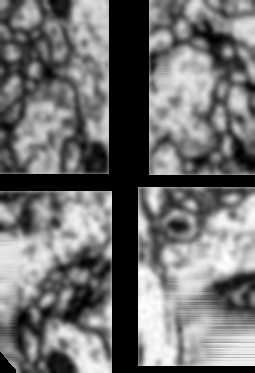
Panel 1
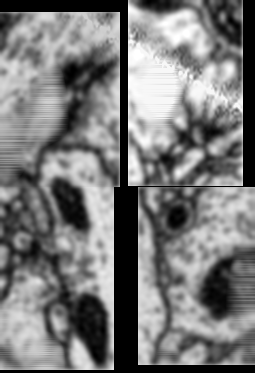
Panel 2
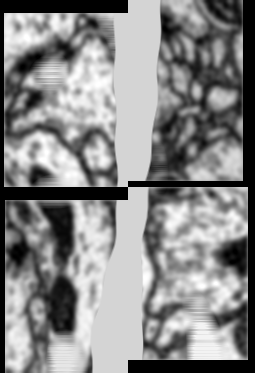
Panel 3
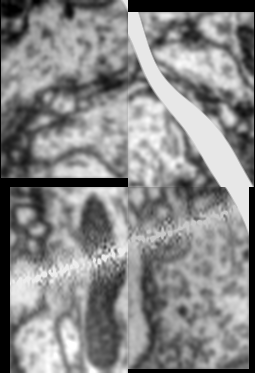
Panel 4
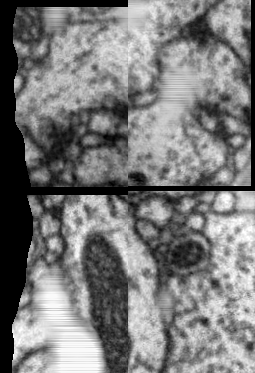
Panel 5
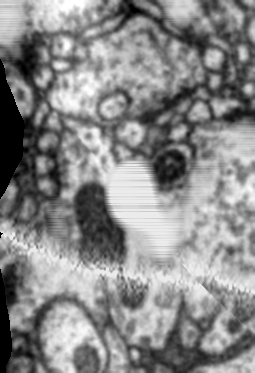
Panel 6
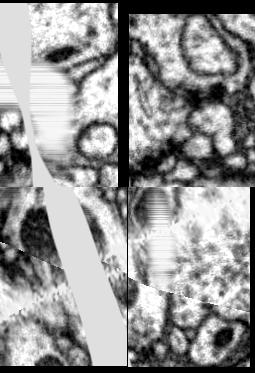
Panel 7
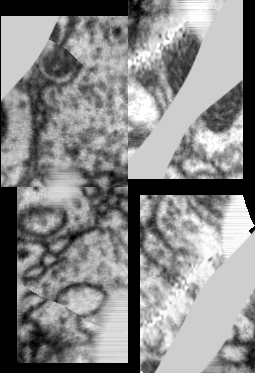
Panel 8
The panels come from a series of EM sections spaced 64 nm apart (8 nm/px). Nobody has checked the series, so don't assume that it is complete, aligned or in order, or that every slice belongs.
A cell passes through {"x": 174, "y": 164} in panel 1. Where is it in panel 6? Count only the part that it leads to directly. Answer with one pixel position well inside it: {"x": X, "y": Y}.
{"x": 132, "y": 132}

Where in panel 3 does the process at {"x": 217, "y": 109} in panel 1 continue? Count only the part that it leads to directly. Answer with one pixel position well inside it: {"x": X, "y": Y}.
{"x": 181, "y": 76}

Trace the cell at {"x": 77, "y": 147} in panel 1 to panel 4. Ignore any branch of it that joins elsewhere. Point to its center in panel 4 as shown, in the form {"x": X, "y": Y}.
{"x": 68, "y": 332}

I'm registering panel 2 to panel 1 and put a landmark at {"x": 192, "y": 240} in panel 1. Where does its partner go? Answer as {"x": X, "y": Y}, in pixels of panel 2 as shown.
{"x": 187, "y": 228}

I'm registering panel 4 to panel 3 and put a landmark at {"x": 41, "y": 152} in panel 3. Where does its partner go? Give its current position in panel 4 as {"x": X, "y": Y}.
{"x": 81, "y": 169}

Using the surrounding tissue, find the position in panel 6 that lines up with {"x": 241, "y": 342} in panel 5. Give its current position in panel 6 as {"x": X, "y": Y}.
{"x": 226, "y": 263}

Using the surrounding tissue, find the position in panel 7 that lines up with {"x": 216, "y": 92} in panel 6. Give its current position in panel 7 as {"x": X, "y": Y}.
{"x": 206, "y": 149}

